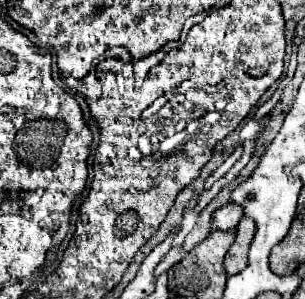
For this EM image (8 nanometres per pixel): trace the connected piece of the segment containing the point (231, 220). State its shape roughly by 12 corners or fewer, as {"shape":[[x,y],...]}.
{"shape":[[228,203],[214,211],[212,227],[230,231],[242,219],[242,207]]}

